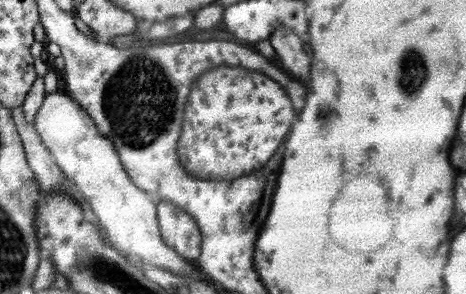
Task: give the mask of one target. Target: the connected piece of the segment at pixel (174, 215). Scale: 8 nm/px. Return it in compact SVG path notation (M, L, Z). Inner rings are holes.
M156 200L160 235L165 244L189 261L201 252L202 234L195 219L171 202Z

